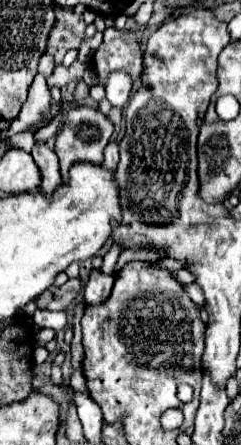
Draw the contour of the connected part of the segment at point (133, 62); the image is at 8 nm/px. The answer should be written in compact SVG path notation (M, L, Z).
M107 29L103 33L101 47L97 49L97 53L91 59L91 65L95 67L97 75L101 77L101 85L105 83L109 73L117 71L117 69L125 69L137 83L141 77L141 71L143 71L141 45L137 43L137 39L131 31Z

